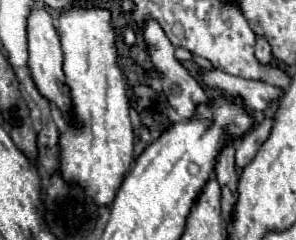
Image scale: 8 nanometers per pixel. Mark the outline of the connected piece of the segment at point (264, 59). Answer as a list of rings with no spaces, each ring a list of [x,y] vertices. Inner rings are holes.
[[[258,38],[258,40],[256,40],[256,58],[258,58],[258,62],[260,62],[260,64],[264,64],[264,66],[268,66],[268,64],[272,62],[270,44],[268,44],[266,40],[262,40],[262,38]]]

